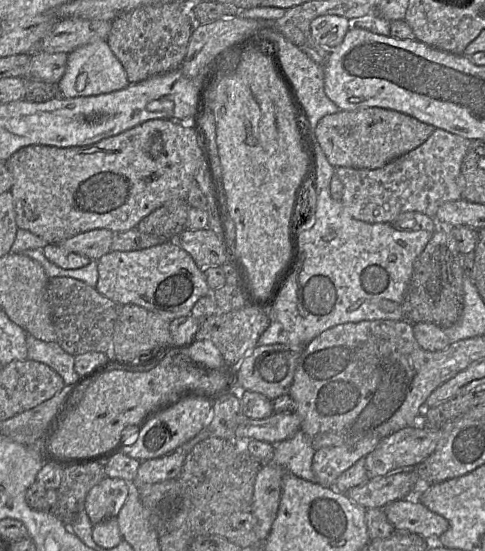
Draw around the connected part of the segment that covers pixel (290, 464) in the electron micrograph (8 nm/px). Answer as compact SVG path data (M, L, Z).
M298 430L291 438L272 445L274 445L272 464L283 468L286 473L317 483L312 470L315 450L301 430Z

